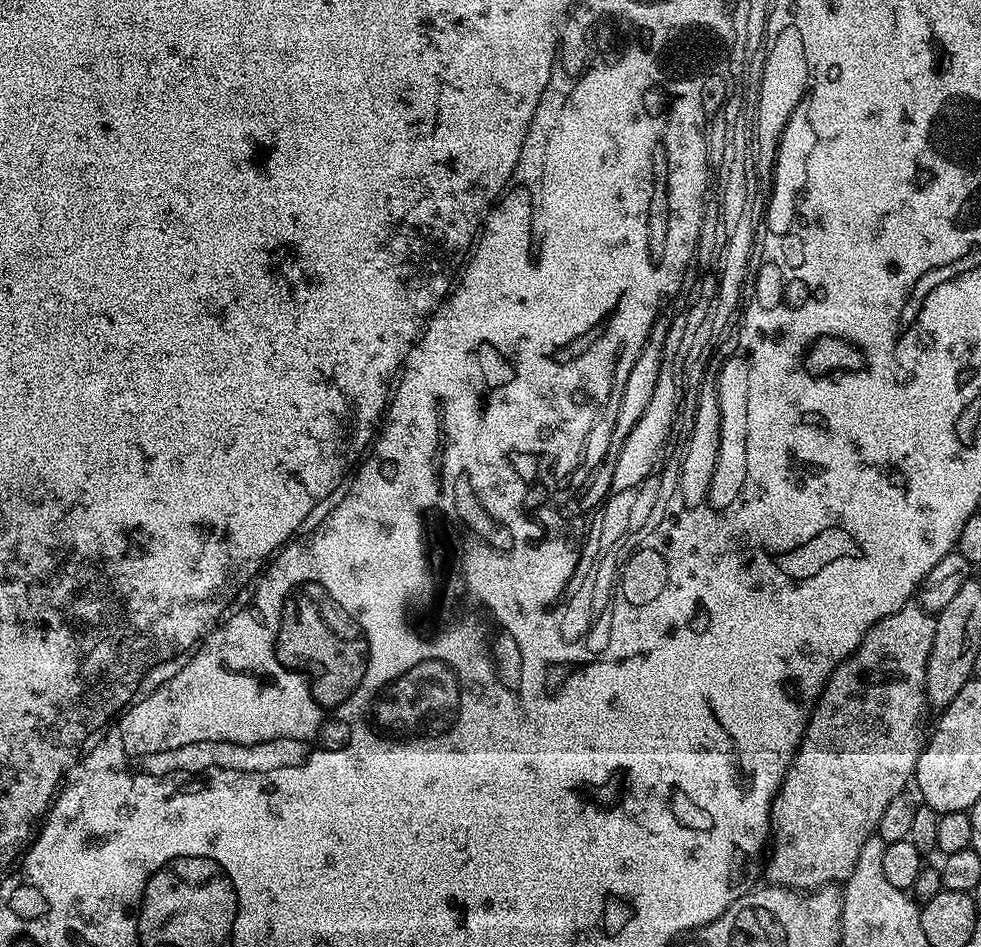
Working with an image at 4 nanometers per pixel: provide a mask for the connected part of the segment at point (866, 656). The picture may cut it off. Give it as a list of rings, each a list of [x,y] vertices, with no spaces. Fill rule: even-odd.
[[[909,602],[902,606],[894,614],[882,618],[862,638],[862,642],[856,647],[852,655],[847,656],[840,665],[832,671],[832,676],[826,682],[826,686],[820,691],[820,697],[812,708],[812,717],[808,725],[804,727],[804,737],[800,739],[800,747],[796,749],[796,756],[792,759],[791,766],[784,776],[780,791],[772,799],[772,828],[774,839],[770,844],[770,855],[766,860],[766,876],[769,876],[773,885],[781,888],[795,888],[797,890],[815,890],[828,885],[836,886],[846,882],[854,874],[854,865],[858,862],[858,853],[871,836],[877,835],[876,827],[882,822],[882,813],[886,806],[890,806],[891,800],[901,795],[904,788],[913,783],[916,774],[916,763],[920,757],[922,736],[920,740],[920,714],[926,709],[926,697],[924,695],[924,677],[928,666],[928,658],[932,649],[932,639],[936,629],[936,616],[933,613],[922,610],[919,604]]]

